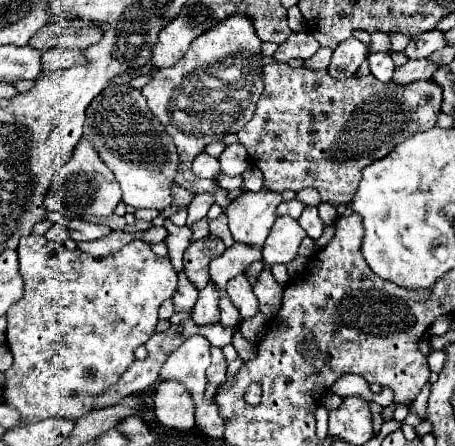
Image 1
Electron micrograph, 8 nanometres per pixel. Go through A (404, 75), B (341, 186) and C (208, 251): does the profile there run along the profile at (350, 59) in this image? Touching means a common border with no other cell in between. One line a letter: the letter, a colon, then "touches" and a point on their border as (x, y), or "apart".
A: apart
B: touches (338, 78)
C: apart

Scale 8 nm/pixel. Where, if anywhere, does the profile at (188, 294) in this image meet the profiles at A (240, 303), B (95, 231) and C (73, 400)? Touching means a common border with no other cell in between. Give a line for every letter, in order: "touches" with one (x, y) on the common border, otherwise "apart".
A: apart
B: apart
C: touches (176, 286)

